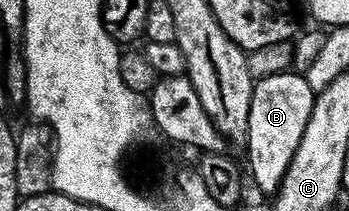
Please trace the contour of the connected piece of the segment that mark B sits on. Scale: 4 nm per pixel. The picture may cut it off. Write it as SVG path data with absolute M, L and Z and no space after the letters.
M295 71L271 73L253 84L250 120L247 124L248 167L255 185L267 195L275 194L280 188L290 159L301 142L302 132L312 114L315 94L307 78Z

